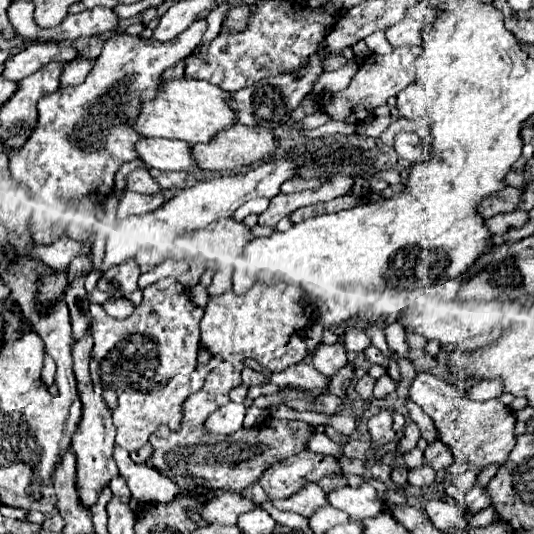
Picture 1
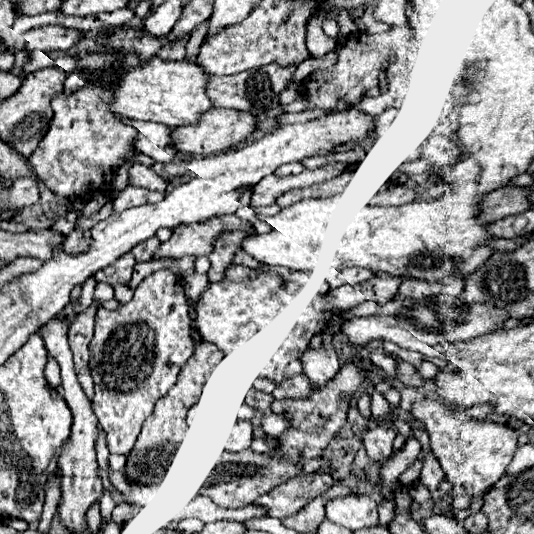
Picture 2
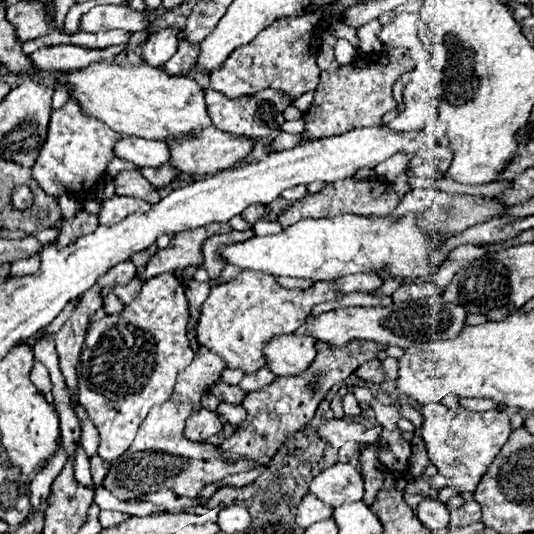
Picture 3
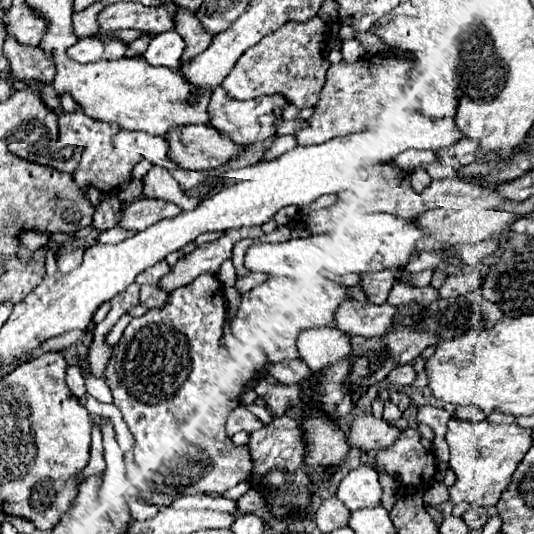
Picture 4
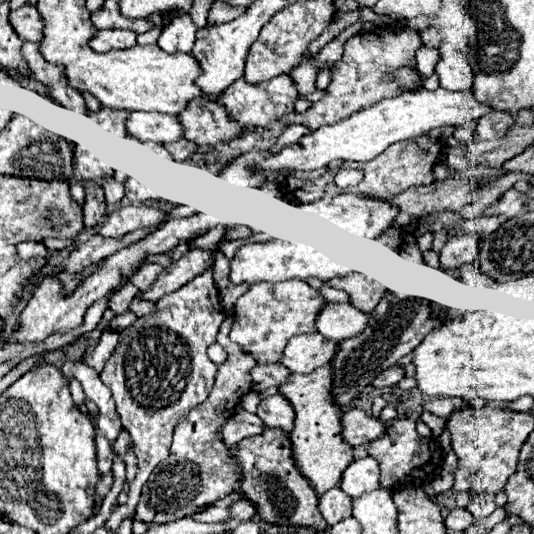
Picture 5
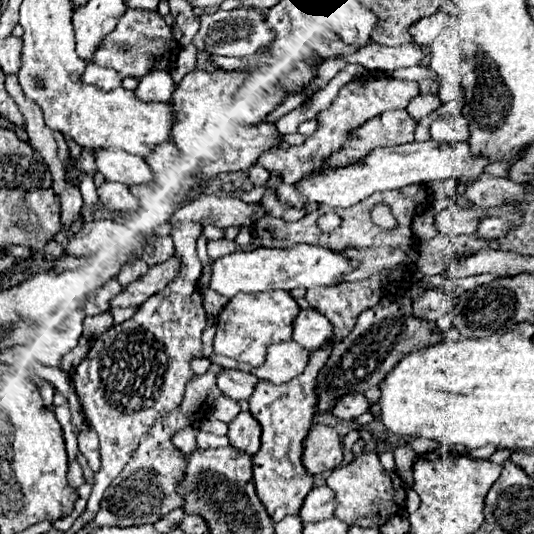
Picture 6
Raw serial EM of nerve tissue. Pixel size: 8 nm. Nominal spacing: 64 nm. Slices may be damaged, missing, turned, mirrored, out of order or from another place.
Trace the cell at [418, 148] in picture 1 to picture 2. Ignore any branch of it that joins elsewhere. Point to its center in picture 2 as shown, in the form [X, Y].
[442, 152]

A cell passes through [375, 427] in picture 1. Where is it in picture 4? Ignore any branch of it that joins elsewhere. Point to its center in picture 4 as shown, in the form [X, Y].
[367, 434]

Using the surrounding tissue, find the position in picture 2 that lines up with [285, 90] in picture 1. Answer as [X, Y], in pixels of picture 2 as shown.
[281, 73]

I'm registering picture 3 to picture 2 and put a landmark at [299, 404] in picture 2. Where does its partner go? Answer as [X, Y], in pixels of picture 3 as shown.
[271, 397]

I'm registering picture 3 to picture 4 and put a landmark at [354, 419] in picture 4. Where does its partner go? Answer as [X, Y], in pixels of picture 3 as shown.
[313, 423]

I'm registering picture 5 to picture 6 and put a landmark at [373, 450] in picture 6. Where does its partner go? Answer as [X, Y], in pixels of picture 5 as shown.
[405, 418]

